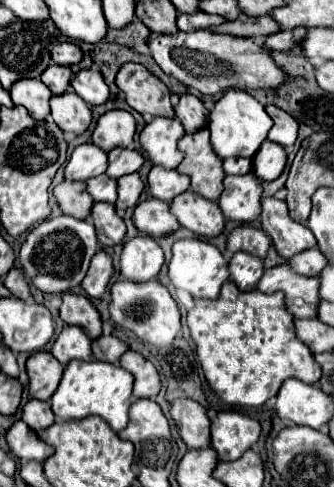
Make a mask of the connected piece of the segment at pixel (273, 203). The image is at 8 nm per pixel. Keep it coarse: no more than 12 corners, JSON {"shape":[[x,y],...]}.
{"shape":[[263,199],[261,225],[287,261],[317,247],[311,229],[289,217],[287,203]]}

